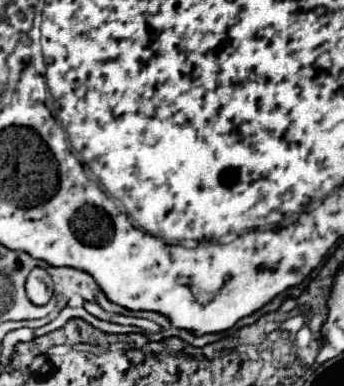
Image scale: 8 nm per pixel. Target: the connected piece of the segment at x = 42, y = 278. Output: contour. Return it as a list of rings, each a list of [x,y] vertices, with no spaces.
[[[35,267],[27,277],[25,289],[27,289],[27,297],[33,305],[47,305],[53,295],[53,281],[45,269]]]

